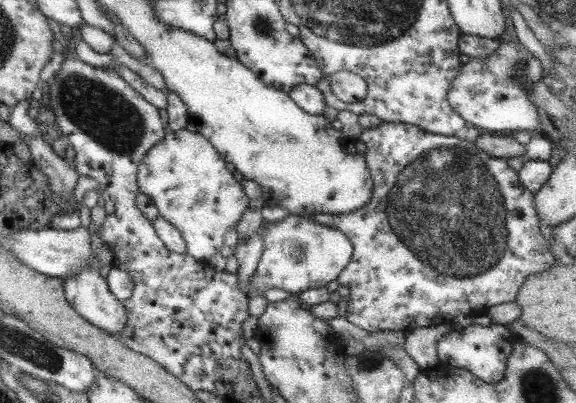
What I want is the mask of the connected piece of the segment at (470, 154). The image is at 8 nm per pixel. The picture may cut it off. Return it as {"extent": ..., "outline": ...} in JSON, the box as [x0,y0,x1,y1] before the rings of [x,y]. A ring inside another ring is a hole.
{"extent":[306,122,556,334],"outline":[[[381,122],[374,128],[364,129],[358,138],[366,146],[365,165],[371,173],[372,188],[369,200],[355,211],[341,215],[306,216],[322,226],[343,232],[351,242],[353,250],[350,261],[335,280],[338,285],[346,286],[350,291],[345,320],[353,326],[364,332],[399,331],[408,334],[416,328],[452,324],[452,318],[455,316],[483,316],[490,307],[514,301],[520,286],[529,275],[548,270],[548,264],[552,262],[556,264],[552,252],[548,250],[549,242],[538,230],[540,222],[533,207],[533,193],[520,184],[517,172],[506,165],[505,159],[491,157],[487,152],[476,148],[474,142],[459,140],[454,135],[435,135],[408,123]]]}

